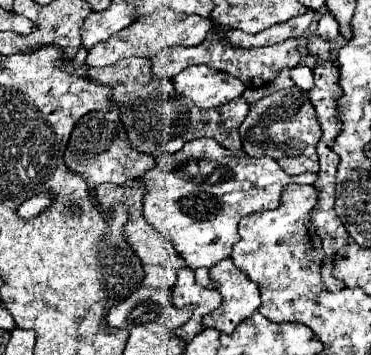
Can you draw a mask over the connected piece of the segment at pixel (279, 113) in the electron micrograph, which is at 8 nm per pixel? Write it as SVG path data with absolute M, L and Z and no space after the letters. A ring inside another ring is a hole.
M295 86L275 92L273 96L267 96L259 100L255 106L251 106L247 118L239 128L239 134L243 140L243 150L249 156L255 156L255 158L271 156L273 160L279 162L279 166L287 174L319 172L319 156L315 152L315 146L323 130L317 120L315 108L307 98L307 92Z

